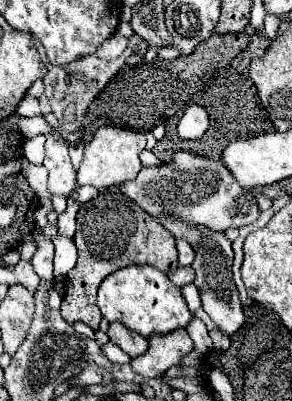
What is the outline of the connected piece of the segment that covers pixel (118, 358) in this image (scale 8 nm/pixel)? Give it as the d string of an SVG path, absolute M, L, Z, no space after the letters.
M107 342L105 346L101 346L101 352L103 352L111 362L115 362L115 364L127 364L127 362L129 362L129 358L127 358L113 342Z

